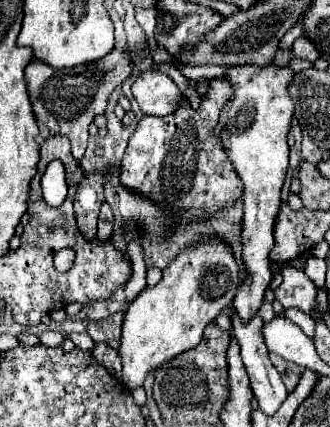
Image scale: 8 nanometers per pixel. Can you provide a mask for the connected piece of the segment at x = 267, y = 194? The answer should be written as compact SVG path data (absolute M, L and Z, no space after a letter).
M270 63L268 67L260 69L256 65L236 65L226 69L224 73L226 81L232 85L234 93L230 97L230 101L224 105L222 115L228 115L230 119L230 129L222 129L220 139L222 139L222 147L230 159L230 163L234 165L236 175L242 179L244 183L244 229L242 229L242 261L244 261L244 281L238 287L238 293L232 301L232 311L240 317L242 323L248 323L250 317L256 315L256 311L260 309L262 301L264 301L264 293L274 277L274 265L268 259L268 253L274 247L274 223L280 211L280 191L284 185L284 177L288 171L288 143L286 137L290 133L290 121L294 115L294 101L288 93L288 87L292 83L294 71L290 67L276 67L274 63Z

